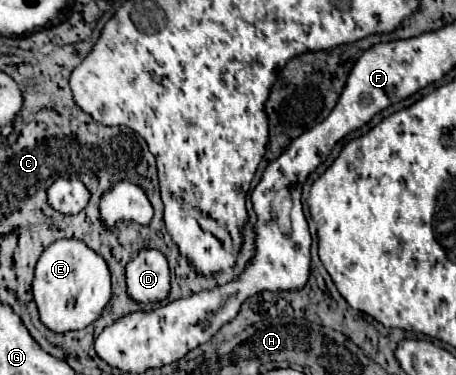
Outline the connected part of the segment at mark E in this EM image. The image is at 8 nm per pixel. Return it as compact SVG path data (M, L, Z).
M58 239L40 255L34 281L34 301L38 305L40 321L54 333L76 331L92 325L112 297L112 281L106 261L78 239Z

